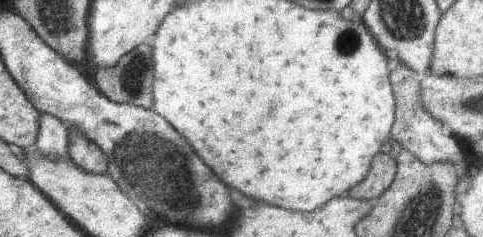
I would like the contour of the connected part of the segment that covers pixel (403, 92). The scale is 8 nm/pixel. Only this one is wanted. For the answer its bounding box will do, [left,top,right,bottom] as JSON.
[389,62,467,176]

